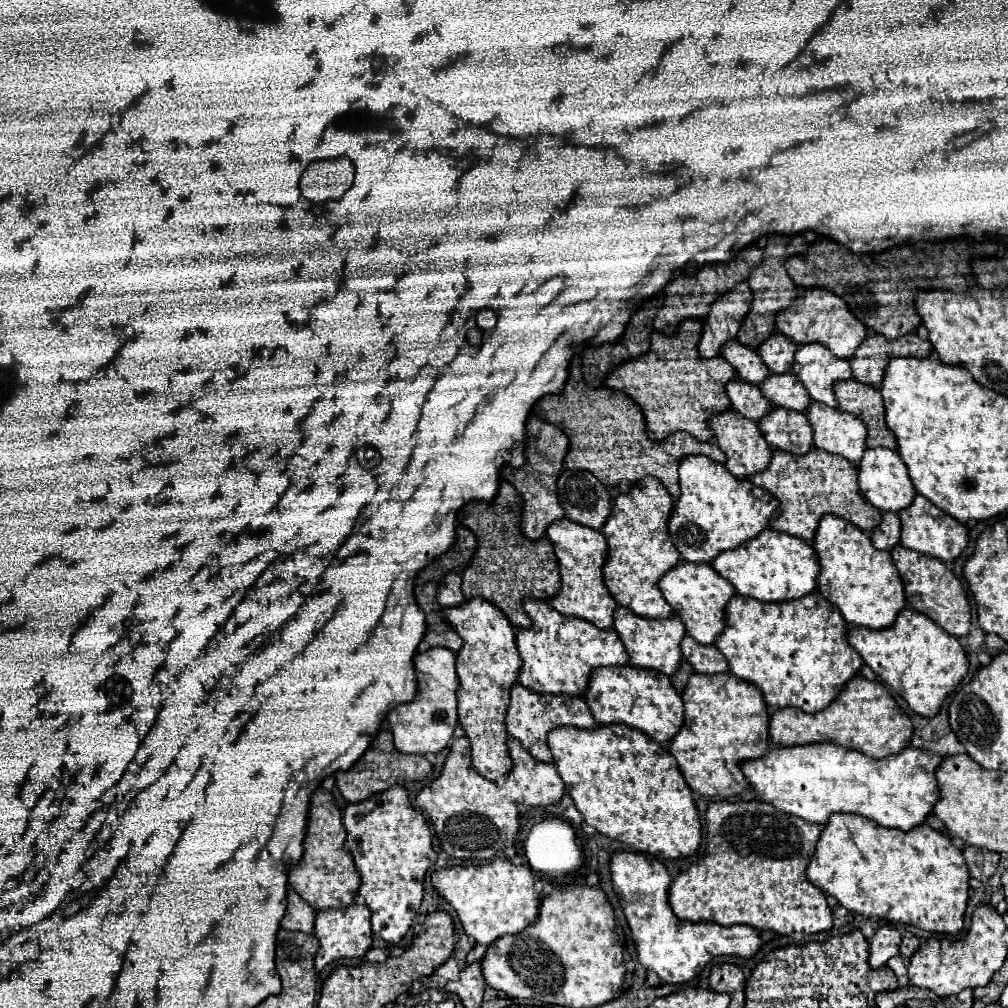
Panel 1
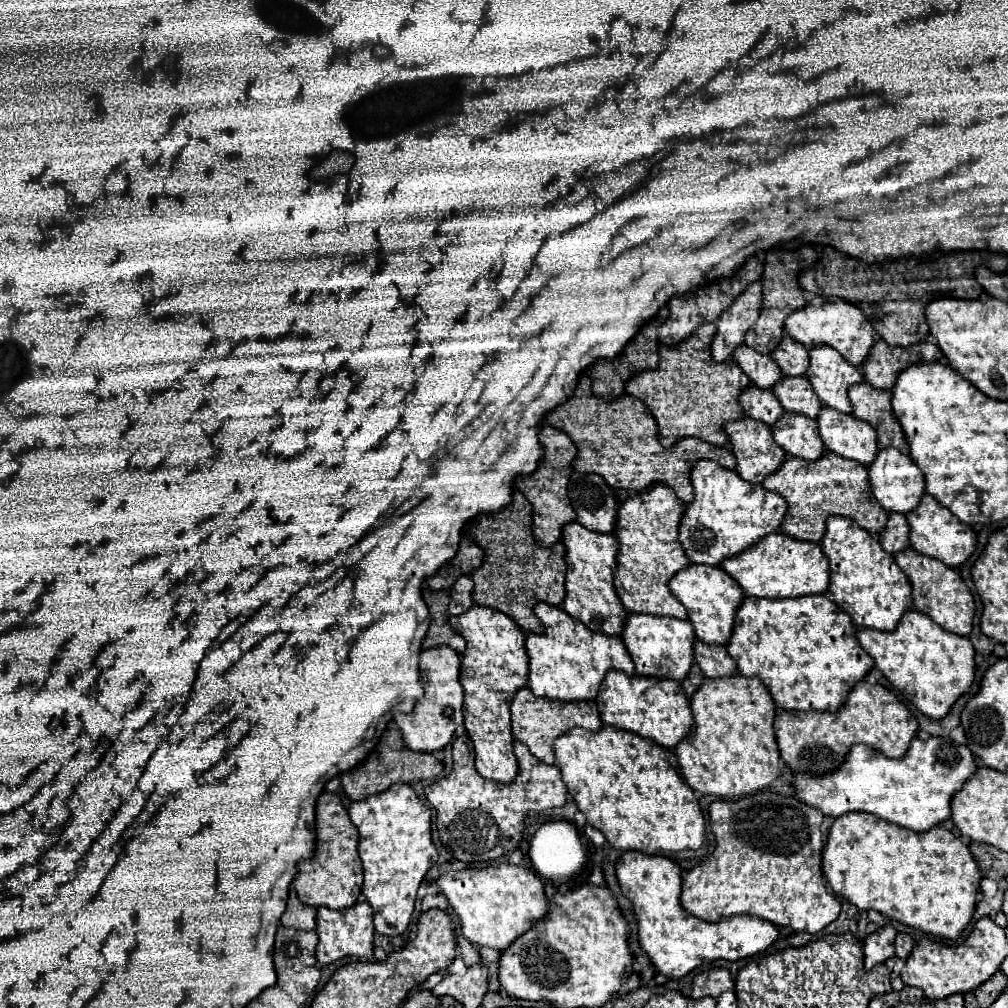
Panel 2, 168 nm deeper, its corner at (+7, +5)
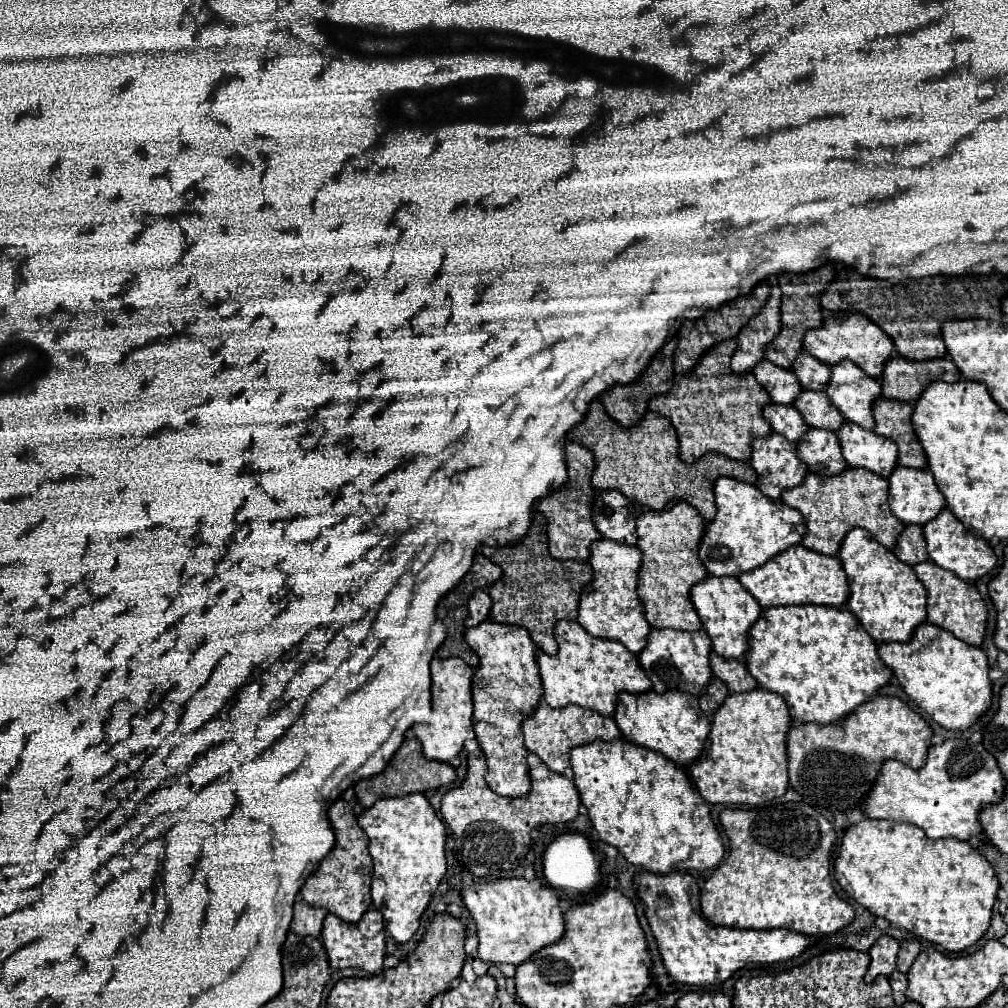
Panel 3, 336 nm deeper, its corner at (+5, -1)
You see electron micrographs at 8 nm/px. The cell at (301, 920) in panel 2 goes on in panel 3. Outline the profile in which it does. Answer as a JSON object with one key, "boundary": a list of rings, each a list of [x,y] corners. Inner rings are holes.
{"boundary":[[[299,899],[295,903],[291,931],[297,933],[297,935],[313,935],[313,937],[319,937],[325,915],[327,915],[327,911],[323,911],[319,907],[311,907],[309,903],[305,903],[303,899]]]}

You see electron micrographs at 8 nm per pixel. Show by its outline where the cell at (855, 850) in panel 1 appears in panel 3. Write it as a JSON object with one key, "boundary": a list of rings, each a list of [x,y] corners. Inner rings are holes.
{"boundary":[[[867,819],[847,829],[841,853],[835,861],[835,879],[849,897],[867,907],[873,915],[885,917],[891,925],[905,929],[919,939],[941,945],[951,953],[969,949],[985,935],[1001,887],[995,869],[969,843],[957,839],[931,841],[925,831],[915,825],[877,819]]]}

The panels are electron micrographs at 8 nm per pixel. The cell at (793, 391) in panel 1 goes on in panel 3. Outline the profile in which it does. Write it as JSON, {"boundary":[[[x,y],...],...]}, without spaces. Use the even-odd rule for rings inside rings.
{"boundary":[[[801,391],[797,401],[793,403],[797,411],[805,417],[805,421],[815,429],[837,431],[845,419],[835,411],[835,405],[827,399],[825,391]]]}

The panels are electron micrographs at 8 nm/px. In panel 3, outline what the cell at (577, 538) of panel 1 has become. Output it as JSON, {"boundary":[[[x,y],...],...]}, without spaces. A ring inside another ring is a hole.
{"boundary":[[[595,541],[591,545],[591,559],[593,567],[593,581],[591,581],[591,593],[581,595],[579,605],[579,623],[589,631],[591,635],[613,639],[623,643],[631,653],[637,655],[647,643],[647,635],[651,631],[651,625],[645,619],[645,607],[637,595],[637,577],[641,567],[641,551],[633,545],[623,545],[617,541]]]}

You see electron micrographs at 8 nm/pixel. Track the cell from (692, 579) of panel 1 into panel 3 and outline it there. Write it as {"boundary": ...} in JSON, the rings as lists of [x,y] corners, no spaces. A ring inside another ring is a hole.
{"boundary":[[[709,575],[705,581],[697,583],[691,589],[691,601],[695,611],[703,621],[703,629],[709,633],[713,641],[713,651],[721,657],[731,659],[745,659],[749,651],[749,629],[759,619],[761,605],[757,599],[739,583],[737,577],[713,577]]]}

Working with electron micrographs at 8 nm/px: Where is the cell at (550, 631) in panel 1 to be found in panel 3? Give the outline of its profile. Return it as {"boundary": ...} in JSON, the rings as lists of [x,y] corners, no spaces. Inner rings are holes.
{"boundary":[[[557,621],[555,639],[559,643],[559,653],[549,657],[539,653],[537,663],[541,669],[541,681],[545,691],[545,703],[551,707],[567,707],[571,703],[585,709],[593,709],[601,715],[613,715],[619,693],[645,693],[651,689],[651,681],[639,667],[639,661],[631,651],[611,639],[599,639],[589,635],[577,621]]]}

